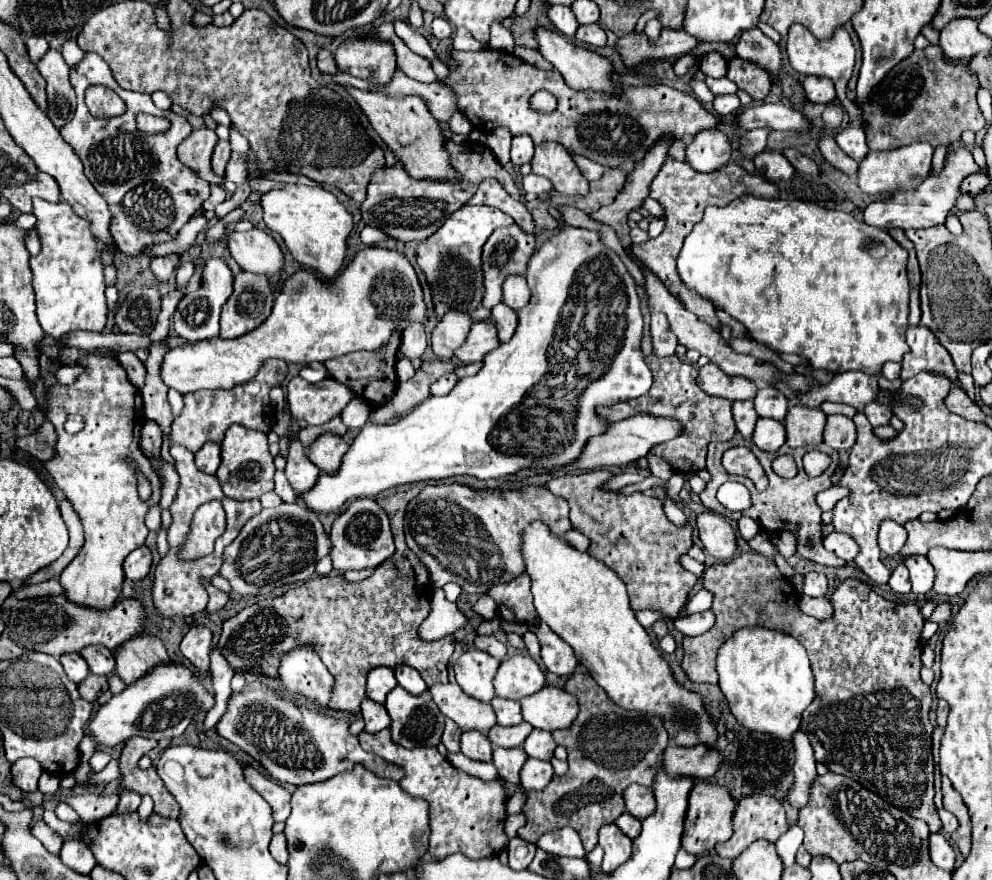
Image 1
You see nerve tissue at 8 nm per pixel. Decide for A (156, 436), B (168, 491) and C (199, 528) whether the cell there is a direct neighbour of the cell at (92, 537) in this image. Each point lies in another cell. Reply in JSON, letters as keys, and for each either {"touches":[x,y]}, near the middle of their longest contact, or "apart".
{"A":{"touches":[138,442]},"B":{"touches":[160,491]},"C":"apart"}

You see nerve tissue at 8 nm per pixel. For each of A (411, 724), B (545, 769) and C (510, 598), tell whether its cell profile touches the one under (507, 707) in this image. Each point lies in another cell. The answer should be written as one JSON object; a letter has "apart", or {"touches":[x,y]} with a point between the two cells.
{"A":"apart","B":"apart","C":"apart"}

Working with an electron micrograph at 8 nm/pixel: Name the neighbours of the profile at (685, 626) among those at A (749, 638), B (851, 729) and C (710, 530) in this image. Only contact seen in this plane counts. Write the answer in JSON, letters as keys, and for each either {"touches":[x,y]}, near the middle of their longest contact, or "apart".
{"A":"apart","B":{"touches":[707,629]},"C":"apart"}

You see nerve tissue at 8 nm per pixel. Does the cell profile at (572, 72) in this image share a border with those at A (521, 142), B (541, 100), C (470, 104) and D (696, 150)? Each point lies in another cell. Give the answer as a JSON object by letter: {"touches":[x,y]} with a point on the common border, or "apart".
{"A":"apart","B":"apart","C":{"touches":[580,89]},"D":"apart"}

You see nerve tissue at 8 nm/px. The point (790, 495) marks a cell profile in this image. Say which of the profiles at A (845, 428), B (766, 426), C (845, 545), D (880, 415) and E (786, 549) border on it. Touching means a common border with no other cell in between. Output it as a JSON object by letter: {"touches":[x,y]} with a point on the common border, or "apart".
{"A":{"touches":[830,446]},"B":{"touches":[760,448]},"C":{"touches":[832,552]},"D":"apart","E":{"touches":[792,533]}}

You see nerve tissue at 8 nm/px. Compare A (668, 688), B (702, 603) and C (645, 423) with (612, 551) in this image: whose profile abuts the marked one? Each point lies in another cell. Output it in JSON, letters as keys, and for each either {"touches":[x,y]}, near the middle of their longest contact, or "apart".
{"A":{"touches":[616,575]},"B":{"touches":[683,608]},"C":{"touches":[587,470]}}

